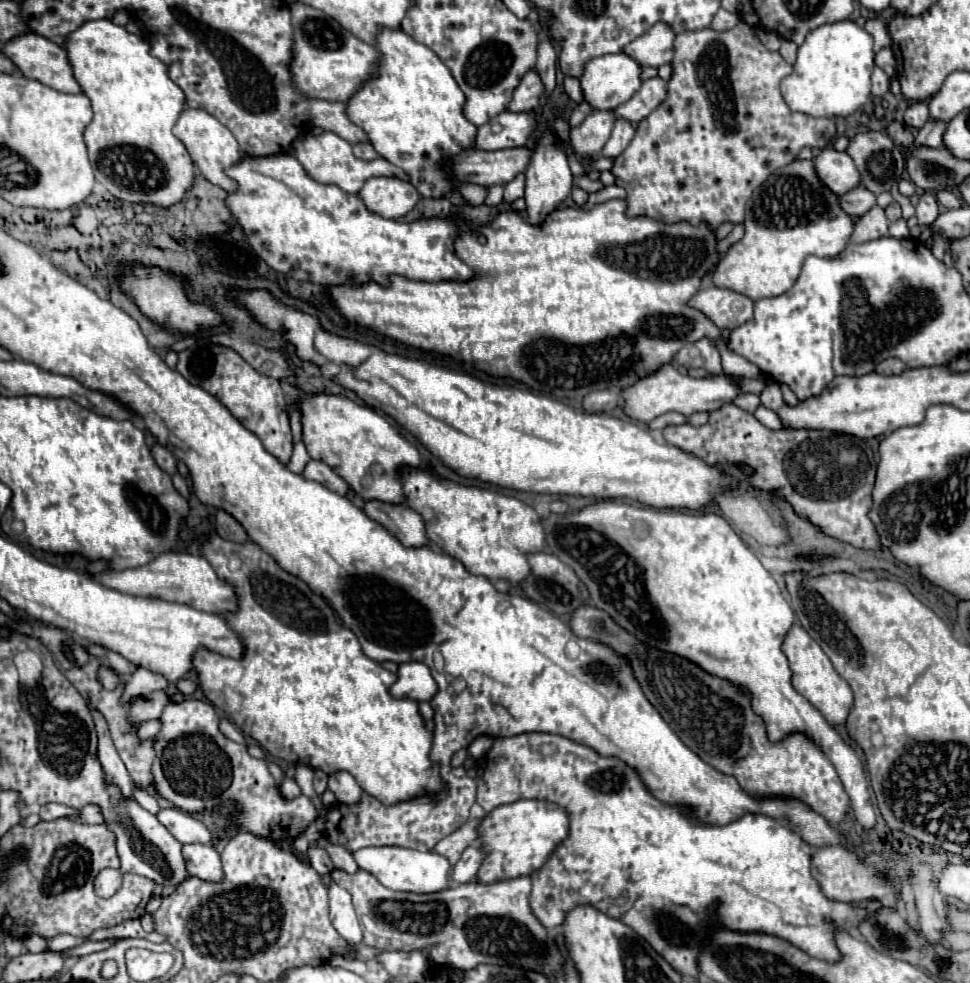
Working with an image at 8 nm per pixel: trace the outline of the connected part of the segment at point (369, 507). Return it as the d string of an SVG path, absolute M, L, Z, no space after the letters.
M366 501L364 511L368 517L374 517L374 521L388 527L402 545L406 547L422 547L426 545L426 531L424 521L414 509L408 505L392 505L382 501Z

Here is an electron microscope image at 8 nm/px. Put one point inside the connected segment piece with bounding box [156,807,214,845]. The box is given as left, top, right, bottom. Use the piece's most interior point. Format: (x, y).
(187, 829)

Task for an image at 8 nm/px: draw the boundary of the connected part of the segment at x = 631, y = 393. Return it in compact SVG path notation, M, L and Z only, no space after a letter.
M664 365L662 369L658 369L658 373L654 373L654 377L644 377L642 381L638 381L638 385L634 385L634 389L624 391L624 411L630 419L650 423L652 419L668 411L678 411L686 417L696 411L712 413L720 409L724 403L732 403L740 393L742 391L734 375L720 373L708 377L690 377L680 375L672 365Z

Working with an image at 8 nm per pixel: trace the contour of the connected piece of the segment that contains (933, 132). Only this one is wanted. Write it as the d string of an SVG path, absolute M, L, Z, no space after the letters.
M930 119L922 129L920 133L916 135L916 141L918 145L926 145L926 147L938 147L938 145L944 145L942 141L942 135L946 131L946 121L934 121Z

